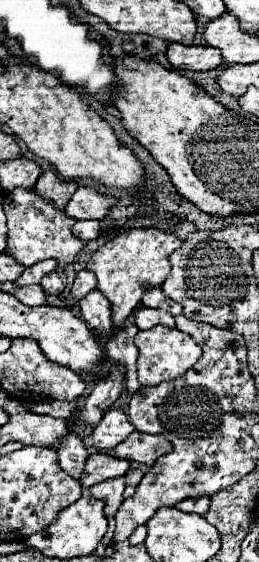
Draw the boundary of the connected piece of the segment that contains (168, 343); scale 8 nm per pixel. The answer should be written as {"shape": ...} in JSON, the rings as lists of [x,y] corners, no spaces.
{"shape":[[[164,325],[146,329],[146,331],[138,331],[134,345],[138,347],[138,381],[140,385],[158,385],[162,381],[170,381],[176,379],[178,375],[186,373],[200,357],[202,357],[202,349],[200,345],[186,333],[178,331],[178,329],[170,329]]]}

